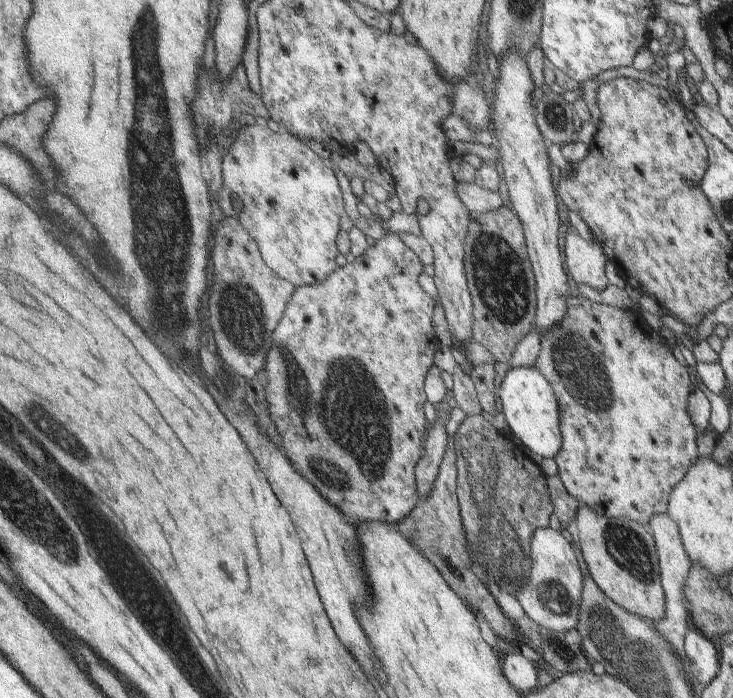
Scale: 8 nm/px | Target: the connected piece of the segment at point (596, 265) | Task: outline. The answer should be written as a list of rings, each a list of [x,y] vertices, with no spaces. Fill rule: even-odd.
[[[567,232],[563,244],[567,272],[575,284],[585,284],[597,292],[607,286],[607,278],[603,272],[605,256],[597,246],[587,244],[578,234]]]

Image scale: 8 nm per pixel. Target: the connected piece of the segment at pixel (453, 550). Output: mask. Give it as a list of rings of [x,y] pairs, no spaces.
[[[447,438],[442,459],[438,464],[436,477],[429,496],[419,499],[410,512],[402,521],[398,521],[397,530],[404,536],[434,567],[443,574],[443,580],[467,600],[467,608],[475,608],[477,614],[481,614],[495,634],[502,635],[507,642],[519,640],[518,635],[512,630],[512,621],[507,620],[501,613],[501,609],[495,604],[488,589],[479,582],[469,570],[468,563],[472,559],[472,551],[466,544],[465,530],[461,521],[458,497],[457,497],[457,464],[454,460],[454,438]]]

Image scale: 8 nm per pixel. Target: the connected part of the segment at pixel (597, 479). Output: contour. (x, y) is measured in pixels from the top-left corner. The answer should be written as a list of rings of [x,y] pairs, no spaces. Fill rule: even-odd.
[[[582,296],[568,297],[566,305],[567,312],[562,320],[553,325],[545,335],[541,335],[545,344],[541,345],[535,366],[535,368],[539,368],[539,372],[543,372],[543,376],[547,376],[547,380],[551,380],[551,384],[555,384],[555,392],[559,392],[558,408],[563,408],[563,448],[560,448],[558,454],[552,458],[557,466],[559,480],[567,494],[573,496],[580,506],[593,509],[596,513],[611,519],[627,519],[643,527],[648,526],[655,515],[666,514],[669,496],[697,458],[695,430],[691,426],[691,419],[686,411],[688,396],[691,394],[689,374],[671,356],[671,352],[663,344],[661,336],[651,332],[647,323],[639,314],[635,312],[621,314],[617,310],[613,310],[615,314],[611,314],[612,306],[594,303]]]

